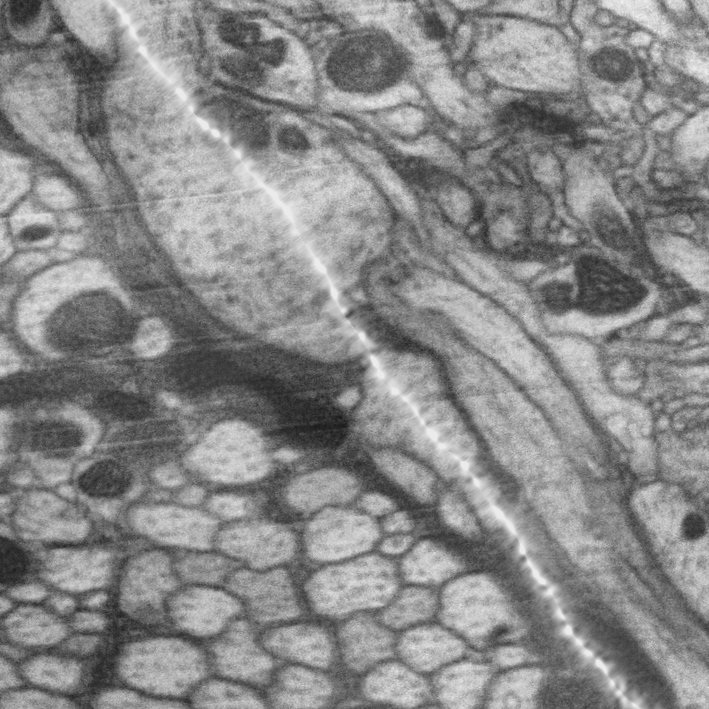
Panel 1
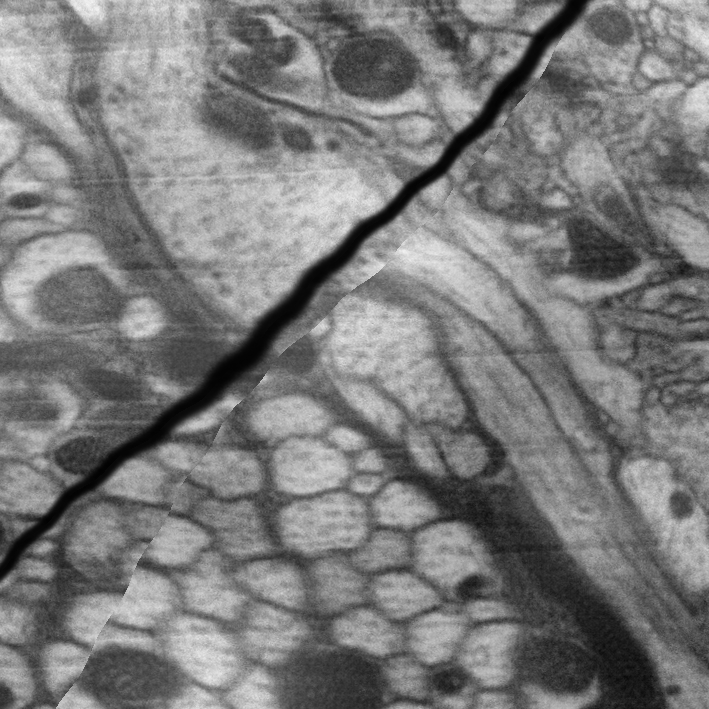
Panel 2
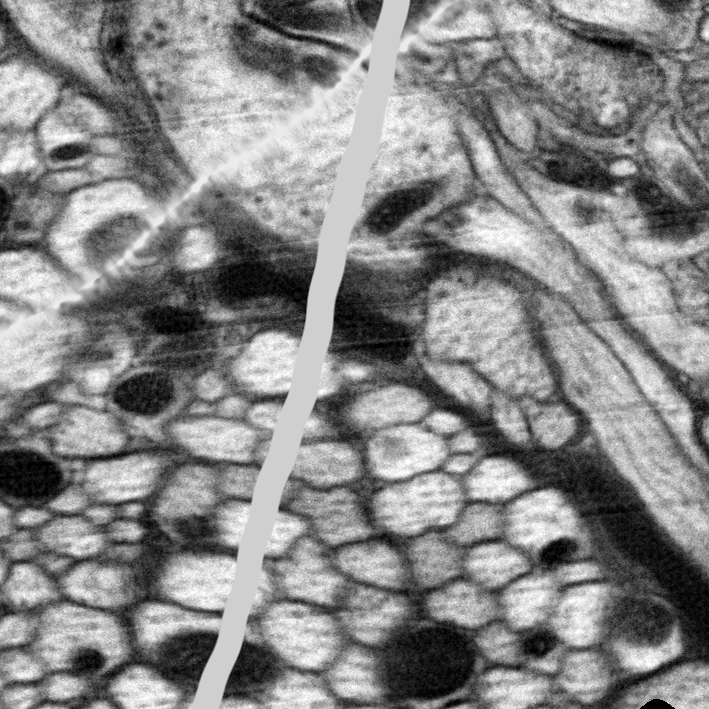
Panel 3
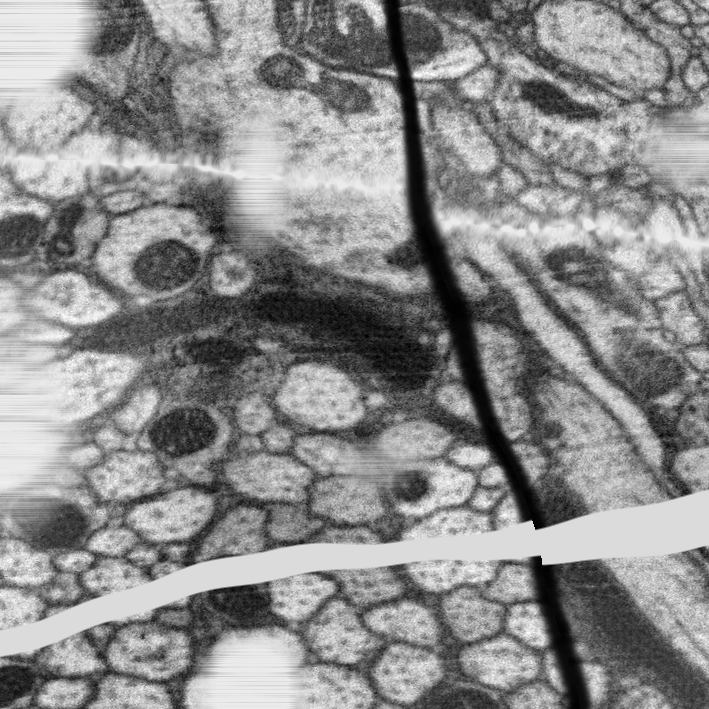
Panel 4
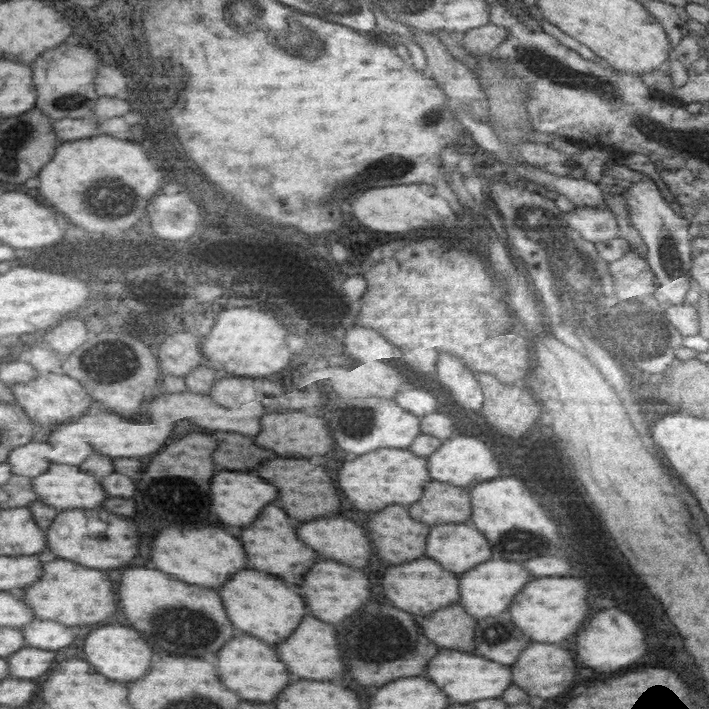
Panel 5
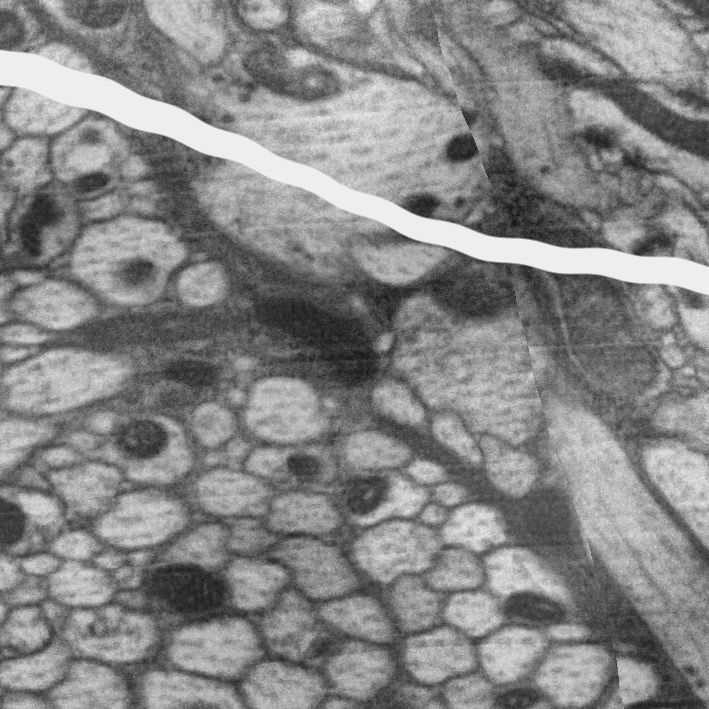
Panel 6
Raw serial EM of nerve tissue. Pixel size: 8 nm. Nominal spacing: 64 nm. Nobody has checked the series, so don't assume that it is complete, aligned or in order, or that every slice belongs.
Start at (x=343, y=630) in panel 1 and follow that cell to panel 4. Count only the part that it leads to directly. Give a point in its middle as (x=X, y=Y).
(x=472, y=617)

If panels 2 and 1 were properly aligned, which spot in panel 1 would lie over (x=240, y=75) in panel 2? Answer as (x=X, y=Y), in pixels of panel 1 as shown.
(x=234, y=79)

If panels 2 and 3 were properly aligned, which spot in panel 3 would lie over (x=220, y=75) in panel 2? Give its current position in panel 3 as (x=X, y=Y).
(x=246, y=16)

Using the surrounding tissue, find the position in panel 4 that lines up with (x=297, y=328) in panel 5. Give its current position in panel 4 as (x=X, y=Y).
(x=379, y=381)

